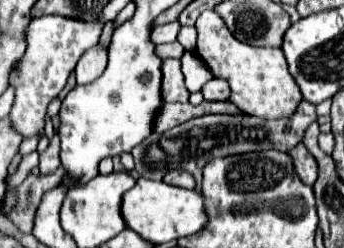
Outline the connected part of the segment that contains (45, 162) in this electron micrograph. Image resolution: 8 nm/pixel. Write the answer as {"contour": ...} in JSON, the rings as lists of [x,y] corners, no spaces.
{"contour":[[[59,115],[53,117],[53,127],[55,127],[55,135],[47,147],[45,153],[41,153],[41,175],[47,175],[47,173],[53,173],[61,161],[59,161],[59,137],[57,137],[57,125],[59,125]]]}

